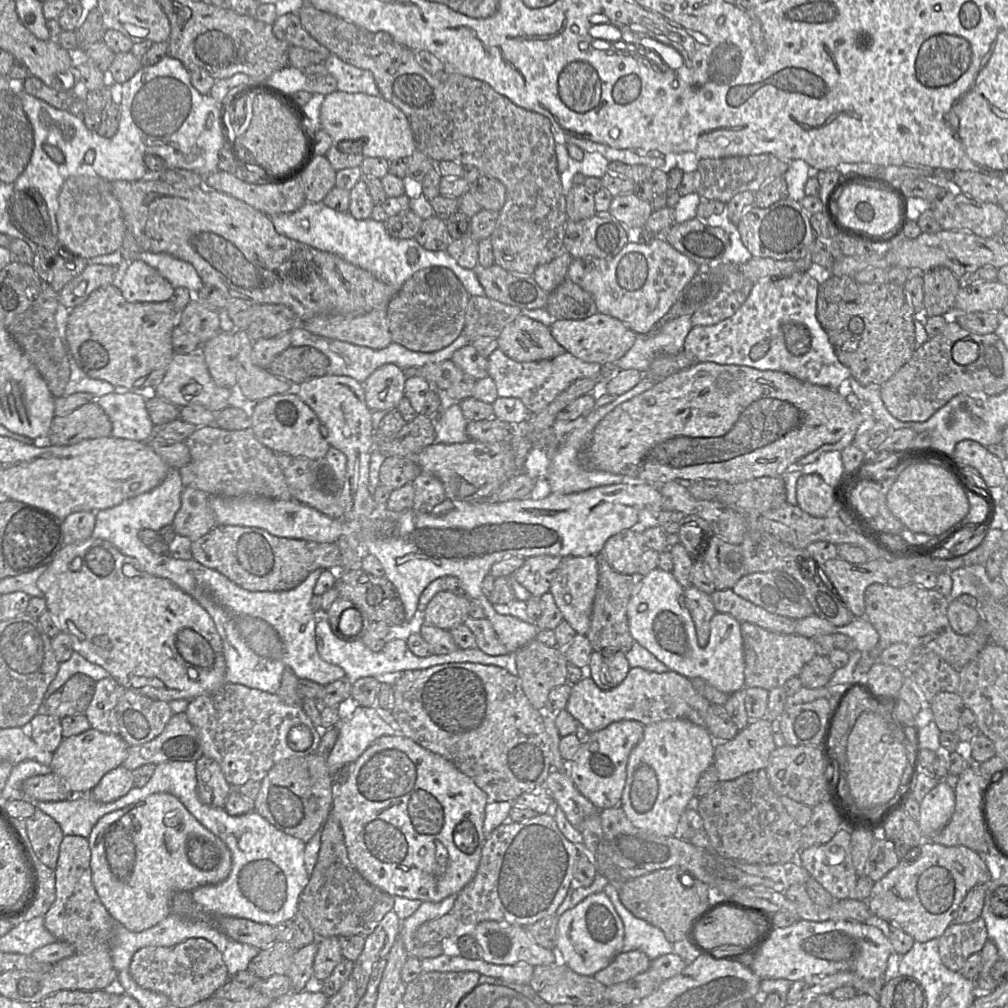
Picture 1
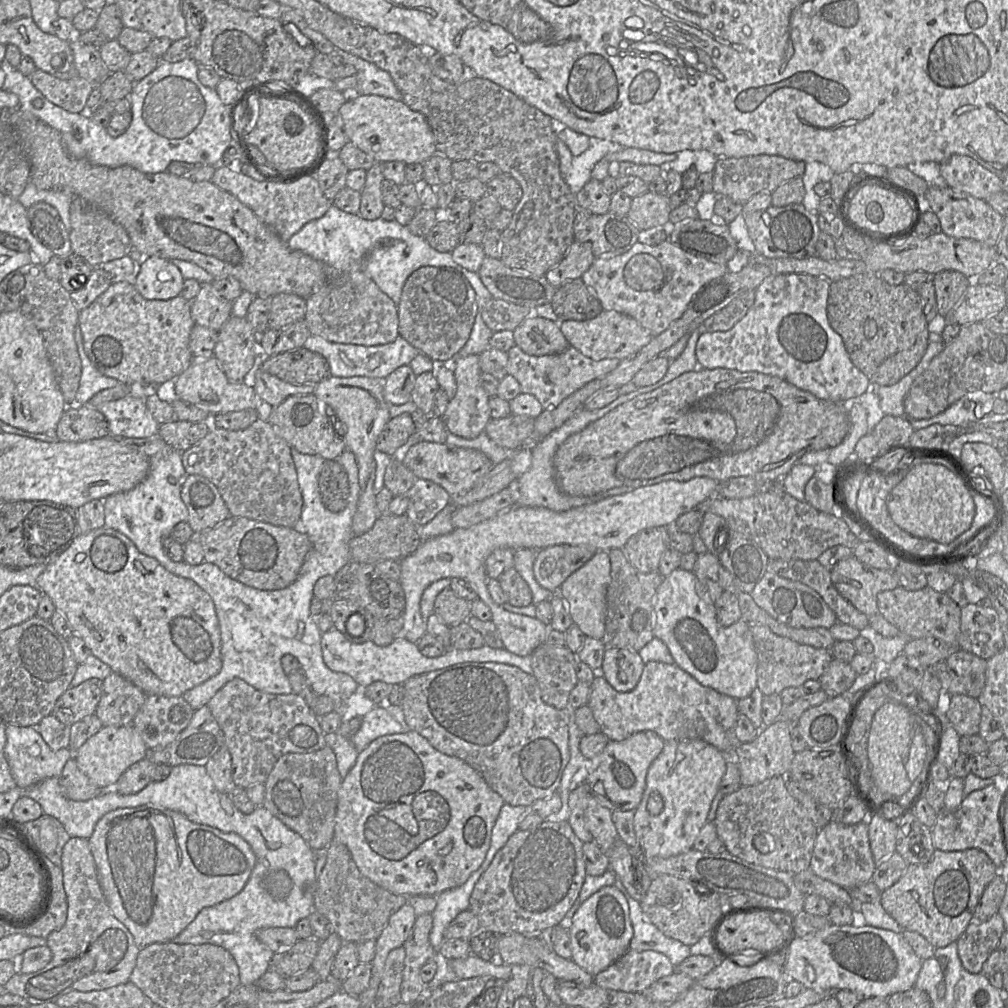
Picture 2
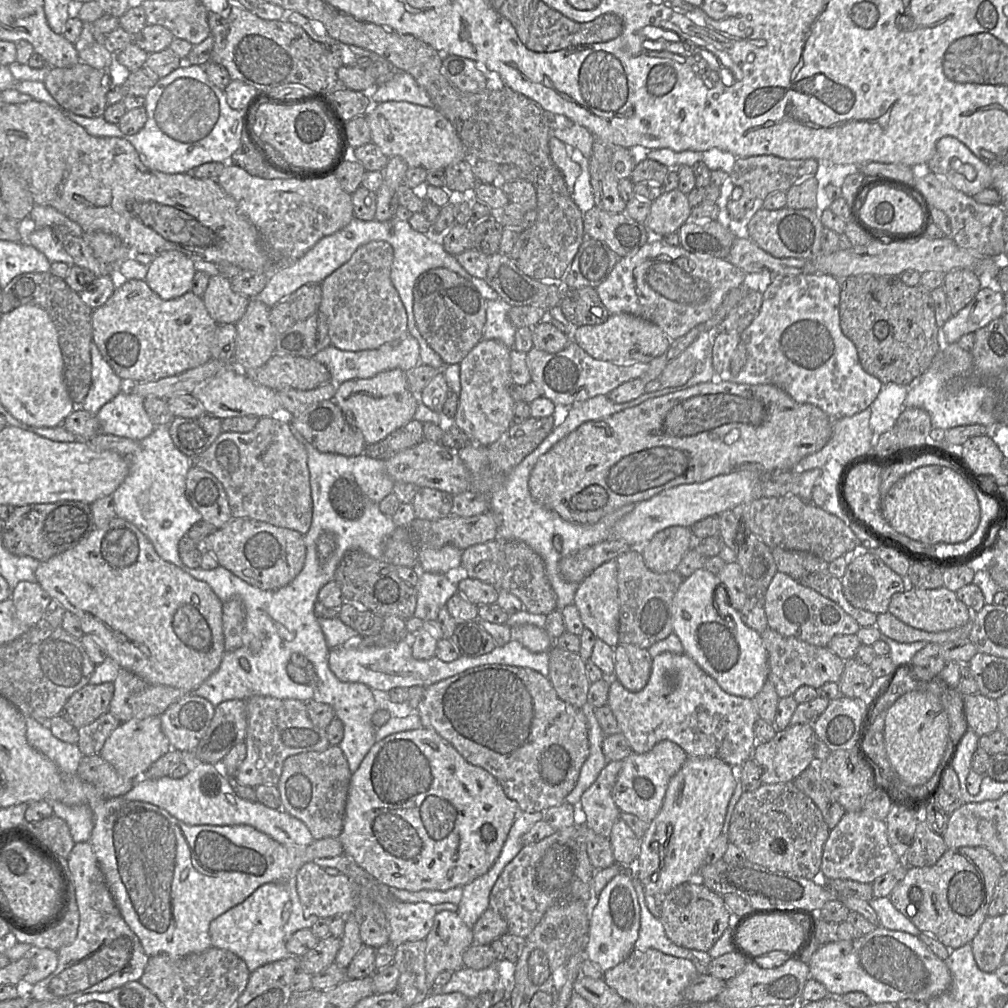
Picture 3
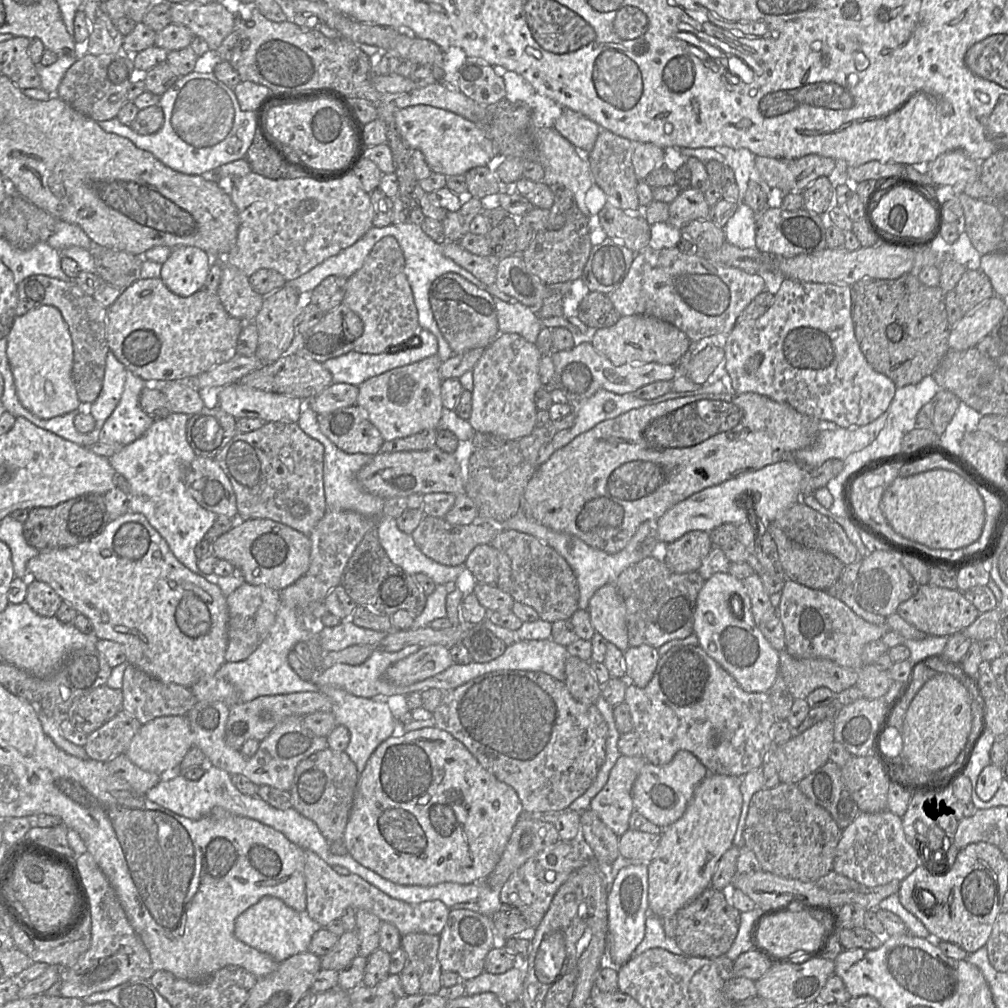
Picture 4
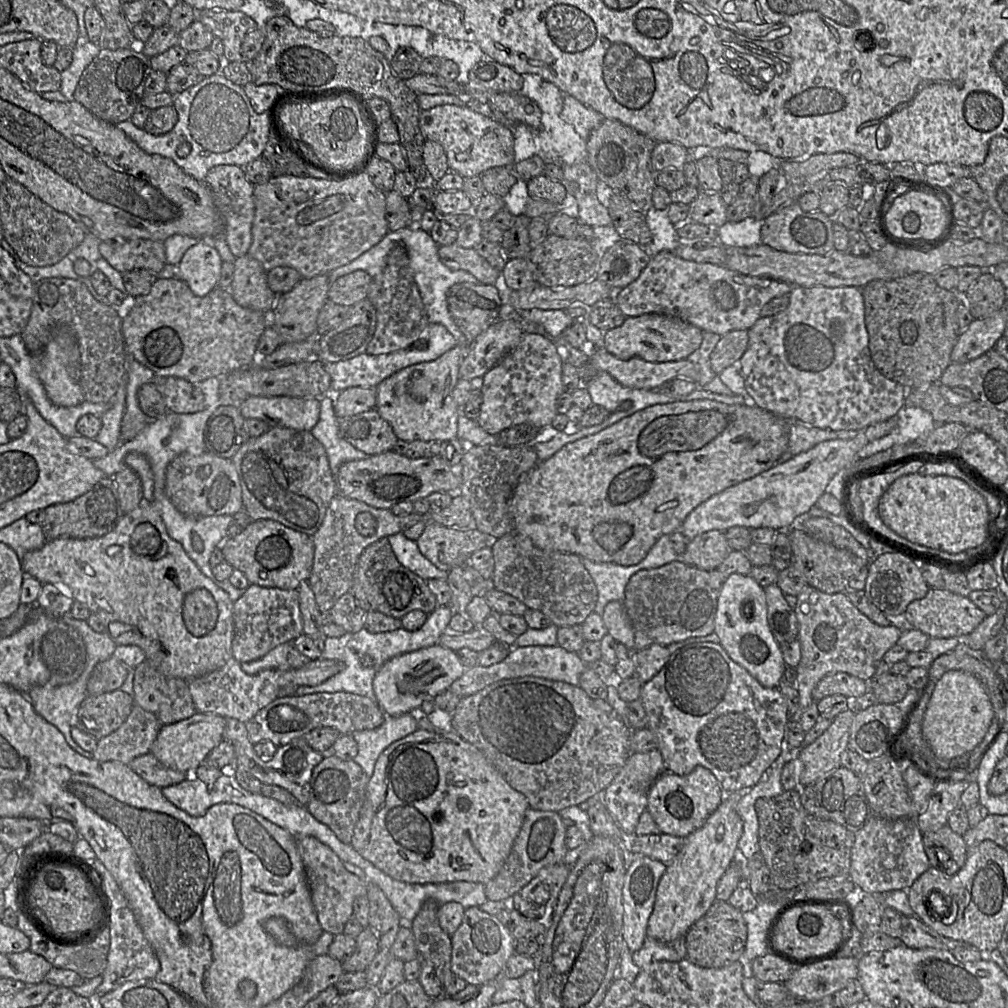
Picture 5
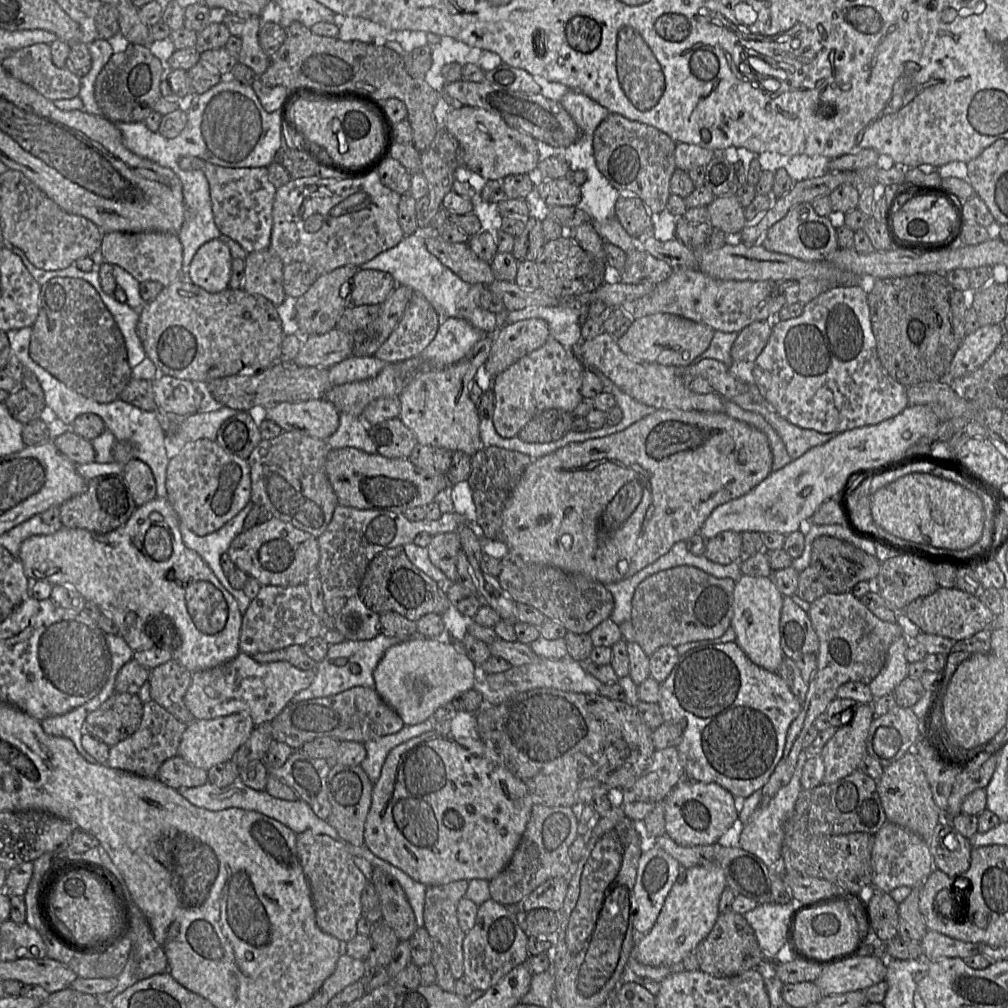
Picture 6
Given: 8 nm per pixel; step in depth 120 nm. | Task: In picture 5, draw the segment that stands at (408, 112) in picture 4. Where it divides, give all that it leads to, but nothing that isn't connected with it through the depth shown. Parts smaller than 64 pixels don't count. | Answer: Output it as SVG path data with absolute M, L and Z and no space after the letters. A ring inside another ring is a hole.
M439 105L421 110L419 126L426 140L435 141L444 148L450 171L464 178L480 176L492 167L512 167L515 163L512 131L468 107Z

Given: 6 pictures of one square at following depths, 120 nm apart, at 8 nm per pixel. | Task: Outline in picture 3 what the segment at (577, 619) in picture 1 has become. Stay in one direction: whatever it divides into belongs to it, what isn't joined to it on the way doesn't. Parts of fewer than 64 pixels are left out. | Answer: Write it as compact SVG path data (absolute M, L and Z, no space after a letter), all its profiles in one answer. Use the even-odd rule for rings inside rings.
M615 559L597 567L579 584L574 596L573 605L577 607L585 628L589 629L596 638L602 640L612 648L619 645L619 597L617 562Z

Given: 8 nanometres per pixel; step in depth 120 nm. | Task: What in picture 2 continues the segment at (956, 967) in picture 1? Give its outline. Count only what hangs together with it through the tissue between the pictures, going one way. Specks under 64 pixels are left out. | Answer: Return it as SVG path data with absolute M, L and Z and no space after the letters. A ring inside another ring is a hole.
M999 914L981 923L971 923L956 941L962 966L972 974L979 974L992 952L997 949L1005 925Z

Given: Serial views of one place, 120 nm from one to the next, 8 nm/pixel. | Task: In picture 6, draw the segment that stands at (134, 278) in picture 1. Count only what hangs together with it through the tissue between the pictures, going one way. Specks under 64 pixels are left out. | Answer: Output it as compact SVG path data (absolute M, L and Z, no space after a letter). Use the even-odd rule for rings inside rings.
M219 238L204 243L195 253L189 267L190 281L210 293L229 288L232 256Z

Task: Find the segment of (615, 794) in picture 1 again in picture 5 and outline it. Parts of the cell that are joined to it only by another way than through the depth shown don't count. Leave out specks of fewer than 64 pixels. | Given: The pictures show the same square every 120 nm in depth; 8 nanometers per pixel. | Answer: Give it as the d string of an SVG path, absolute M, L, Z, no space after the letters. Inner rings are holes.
M696 766L688 775L664 772L651 786L647 796L647 811L663 834L685 838L698 828L718 808L725 795L715 776L703 766Z

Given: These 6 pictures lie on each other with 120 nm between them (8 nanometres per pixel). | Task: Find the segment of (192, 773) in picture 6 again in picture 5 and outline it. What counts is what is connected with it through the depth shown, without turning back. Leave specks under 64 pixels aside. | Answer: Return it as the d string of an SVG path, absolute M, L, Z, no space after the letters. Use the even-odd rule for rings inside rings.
M151 753L134 758L128 766L146 782L161 789L187 779L186 773L165 766Z

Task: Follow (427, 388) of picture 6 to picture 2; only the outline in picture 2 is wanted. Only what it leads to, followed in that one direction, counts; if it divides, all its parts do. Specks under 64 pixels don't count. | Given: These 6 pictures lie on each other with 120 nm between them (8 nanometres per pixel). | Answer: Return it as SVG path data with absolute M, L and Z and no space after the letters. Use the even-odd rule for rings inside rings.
M331 375L315 385L313 395L331 409L330 417L336 433L343 437L346 450L353 453L358 467L359 496L357 509L352 518L353 537L370 530L381 515L375 502L373 484L376 474L374 452L379 435L391 419L390 405L384 398L384 380L367 377L340 378Z

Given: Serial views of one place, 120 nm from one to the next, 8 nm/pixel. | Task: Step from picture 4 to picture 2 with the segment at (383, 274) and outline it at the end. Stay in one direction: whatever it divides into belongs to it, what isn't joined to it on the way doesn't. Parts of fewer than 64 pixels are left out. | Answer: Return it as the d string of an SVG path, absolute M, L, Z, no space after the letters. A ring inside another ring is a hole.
M331 270L329 283L307 299L304 322L312 336L333 343L376 346L399 336L396 304L362 271L337 274Z

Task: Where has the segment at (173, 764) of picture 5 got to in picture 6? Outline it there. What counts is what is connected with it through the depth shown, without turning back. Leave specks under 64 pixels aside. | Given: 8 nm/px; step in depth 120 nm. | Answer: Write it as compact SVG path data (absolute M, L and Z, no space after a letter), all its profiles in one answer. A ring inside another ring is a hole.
M231 714L215 719L194 720L187 725L182 735L178 756L208 771L219 763L231 761L236 750L247 740L255 727L248 714Z

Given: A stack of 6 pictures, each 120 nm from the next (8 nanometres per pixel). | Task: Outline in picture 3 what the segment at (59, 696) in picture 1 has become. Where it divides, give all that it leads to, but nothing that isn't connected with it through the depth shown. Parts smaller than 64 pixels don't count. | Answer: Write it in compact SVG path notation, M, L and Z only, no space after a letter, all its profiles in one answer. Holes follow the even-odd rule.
M111 682L87 684L66 701L61 716L76 729L89 725L109 712L114 694Z

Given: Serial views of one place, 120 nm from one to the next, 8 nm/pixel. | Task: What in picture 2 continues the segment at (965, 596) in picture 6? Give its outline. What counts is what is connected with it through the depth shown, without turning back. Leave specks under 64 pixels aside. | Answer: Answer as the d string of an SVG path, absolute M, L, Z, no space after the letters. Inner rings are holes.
M898 586L880 592L877 605L879 613L898 628L900 635L911 639L936 638L959 647L961 607L945 592L938 592L928 586L919 590L906 590Z

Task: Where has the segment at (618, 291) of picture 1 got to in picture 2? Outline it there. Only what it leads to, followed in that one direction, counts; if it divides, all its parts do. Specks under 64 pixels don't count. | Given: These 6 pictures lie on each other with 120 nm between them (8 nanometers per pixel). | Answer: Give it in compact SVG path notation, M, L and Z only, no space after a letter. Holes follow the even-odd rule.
M669 240L657 245L646 245L637 241L622 254L596 257L581 279L598 297L605 311L617 311L636 319L654 337L664 332L673 321L682 316L702 286L726 272L729 271L725 264L693 256Z

